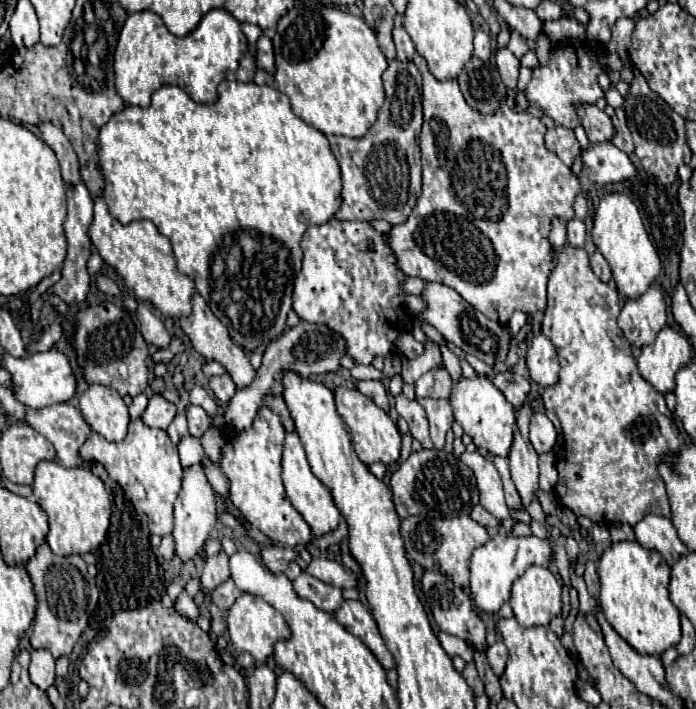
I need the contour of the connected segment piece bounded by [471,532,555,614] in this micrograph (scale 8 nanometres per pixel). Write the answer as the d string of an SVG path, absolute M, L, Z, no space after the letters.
M499 532L495 538L491 538L485 546L477 548L471 556L471 598L475 602L475 606L483 612L489 612L489 614L497 614L499 608L505 604L505 600L511 598L511 586L517 578L523 576L523 572L531 566L531 564L537 564L537 566L549 566L551 560L553 560L553 554L555 554L555 544L545 538L537 538L537 536L525 536L525 538L517 538L517 536L511 536L507 532Z

